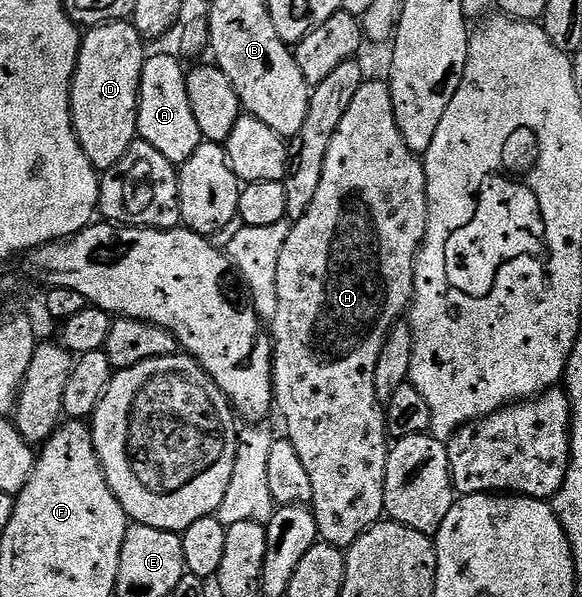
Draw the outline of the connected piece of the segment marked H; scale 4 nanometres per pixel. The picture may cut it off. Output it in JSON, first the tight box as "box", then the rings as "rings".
{"box":[271,80,429,547],"rings":[[[366,80],[359,87],[359,91],[355,91],[355,99],[351,107],[347,107],[343,119],[339,119],[339,127],[331,139],[331,147],[327,147],[323,175],[319,179],[319,191],[315,191],[315,199],[311,207],[300,219],[292,222],[287,239],[283,243],[283,251],[279,255],[277,268],[277,310],[271,318],[275,405],[279,413],[281,409],[282,415],[285,416],[285,429],[289,432],[286,433],[287,440],[295,447],[311,479],[313,492],[311,508],[320,540],[338,547],[352,545],[356,537],[360,537],[366,529],[376,525],[385,513],[385,472],[391,445],[390,442],[385,442],[385,437],[387,438],[385,415],[377,399],[377,388],[373,385],[375,367],[379,363],[379,355],[385,346],[385,338],[410,308],[413,299],[413,266],[417,260],[418,248],[425,239],[428,218],[429,204],[425,198],[425,167],[422,158],[409,150],[397,127],[388,84],[384,80]]]}

